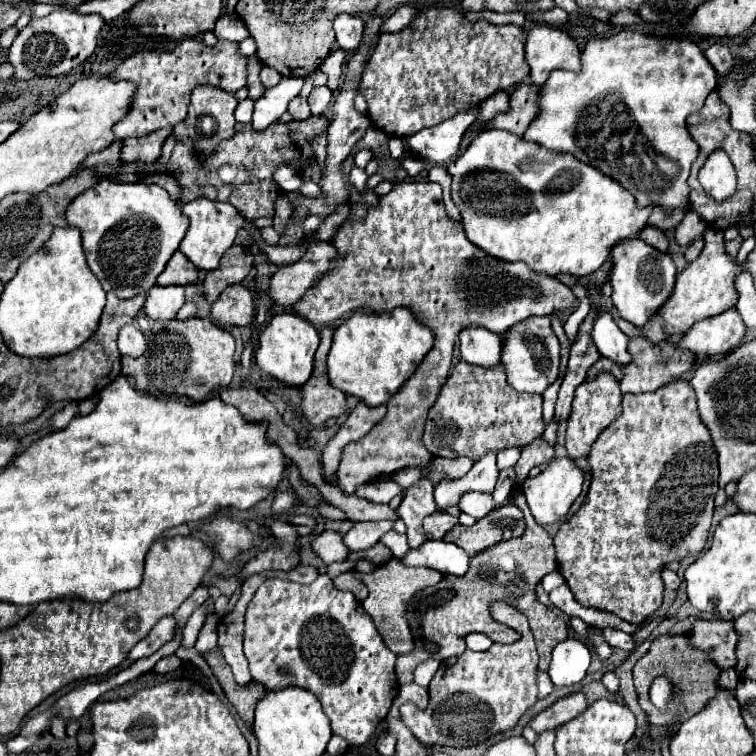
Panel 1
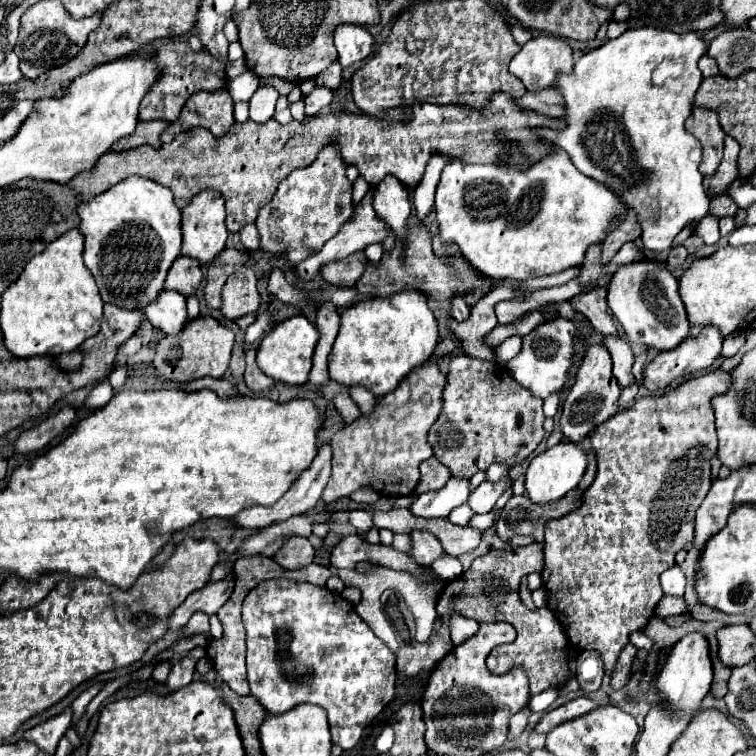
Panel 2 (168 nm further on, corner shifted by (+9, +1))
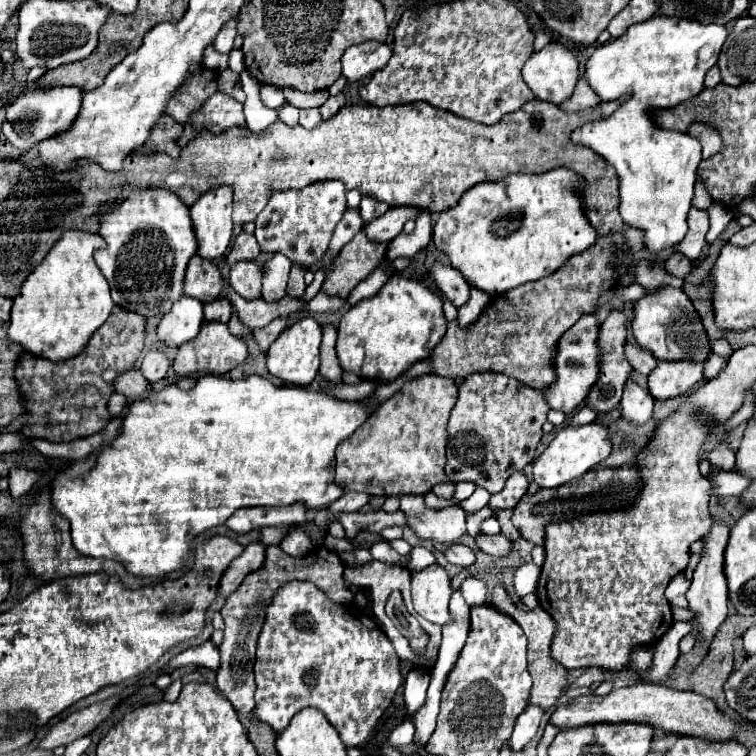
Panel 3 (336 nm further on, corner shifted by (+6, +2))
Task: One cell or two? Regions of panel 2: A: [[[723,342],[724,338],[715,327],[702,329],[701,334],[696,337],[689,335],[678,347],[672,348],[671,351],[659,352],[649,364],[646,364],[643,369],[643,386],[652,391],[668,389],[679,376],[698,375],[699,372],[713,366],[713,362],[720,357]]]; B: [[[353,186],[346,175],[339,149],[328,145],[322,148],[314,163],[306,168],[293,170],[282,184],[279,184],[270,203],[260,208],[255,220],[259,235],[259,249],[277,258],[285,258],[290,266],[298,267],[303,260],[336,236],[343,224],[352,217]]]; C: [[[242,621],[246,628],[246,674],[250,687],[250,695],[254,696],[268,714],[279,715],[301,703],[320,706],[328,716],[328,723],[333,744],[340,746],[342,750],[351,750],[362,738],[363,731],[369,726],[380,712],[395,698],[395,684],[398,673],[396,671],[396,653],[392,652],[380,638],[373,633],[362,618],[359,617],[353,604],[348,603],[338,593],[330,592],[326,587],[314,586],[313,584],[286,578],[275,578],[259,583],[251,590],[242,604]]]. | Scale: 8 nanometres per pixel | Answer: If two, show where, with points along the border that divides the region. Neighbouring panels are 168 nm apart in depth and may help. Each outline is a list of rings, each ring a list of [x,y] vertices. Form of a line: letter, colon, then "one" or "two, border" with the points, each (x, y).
A: one
B: one
C: one

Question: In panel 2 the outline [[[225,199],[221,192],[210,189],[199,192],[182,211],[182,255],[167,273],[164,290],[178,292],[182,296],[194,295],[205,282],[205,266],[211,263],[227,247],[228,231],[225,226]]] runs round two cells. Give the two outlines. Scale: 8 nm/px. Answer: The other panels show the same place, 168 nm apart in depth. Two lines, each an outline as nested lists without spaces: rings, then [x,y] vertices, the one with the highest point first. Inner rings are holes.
[[[210,189],[199,192],[182,211],[182,247],[184,256],[195,257],[204,267],[227,247],[228,231],[225,226],[225,199],[221,192]]]
[[[181,255],[167,273],[164,290],[178,292],[182,296],[194,295],[205,282],[205,268],[195,257]]]

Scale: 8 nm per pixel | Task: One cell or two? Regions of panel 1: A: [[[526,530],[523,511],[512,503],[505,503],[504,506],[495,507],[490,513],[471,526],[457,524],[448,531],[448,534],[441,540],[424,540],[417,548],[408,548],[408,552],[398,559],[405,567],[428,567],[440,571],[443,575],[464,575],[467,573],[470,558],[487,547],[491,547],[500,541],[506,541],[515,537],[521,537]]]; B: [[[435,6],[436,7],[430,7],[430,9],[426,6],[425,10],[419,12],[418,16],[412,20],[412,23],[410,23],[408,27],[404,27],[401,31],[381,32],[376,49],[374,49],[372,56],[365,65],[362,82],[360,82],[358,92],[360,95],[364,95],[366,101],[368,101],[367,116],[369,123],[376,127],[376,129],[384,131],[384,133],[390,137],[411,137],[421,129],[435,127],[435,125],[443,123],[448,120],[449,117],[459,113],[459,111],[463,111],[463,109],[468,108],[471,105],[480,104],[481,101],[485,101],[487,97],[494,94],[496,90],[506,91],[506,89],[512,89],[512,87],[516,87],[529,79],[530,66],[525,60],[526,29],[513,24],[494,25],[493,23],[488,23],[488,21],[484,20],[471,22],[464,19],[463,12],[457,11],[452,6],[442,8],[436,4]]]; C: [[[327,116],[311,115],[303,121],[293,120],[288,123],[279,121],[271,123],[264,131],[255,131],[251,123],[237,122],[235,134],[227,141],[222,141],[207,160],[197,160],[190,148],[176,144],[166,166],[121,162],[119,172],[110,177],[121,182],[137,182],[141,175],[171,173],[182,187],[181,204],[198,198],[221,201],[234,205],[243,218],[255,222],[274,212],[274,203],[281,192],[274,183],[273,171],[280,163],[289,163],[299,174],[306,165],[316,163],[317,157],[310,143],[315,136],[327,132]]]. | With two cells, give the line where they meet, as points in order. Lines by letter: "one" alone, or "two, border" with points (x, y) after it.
A: two, border (442, 540), (457, 544), (471, 557)
B: one
C: one

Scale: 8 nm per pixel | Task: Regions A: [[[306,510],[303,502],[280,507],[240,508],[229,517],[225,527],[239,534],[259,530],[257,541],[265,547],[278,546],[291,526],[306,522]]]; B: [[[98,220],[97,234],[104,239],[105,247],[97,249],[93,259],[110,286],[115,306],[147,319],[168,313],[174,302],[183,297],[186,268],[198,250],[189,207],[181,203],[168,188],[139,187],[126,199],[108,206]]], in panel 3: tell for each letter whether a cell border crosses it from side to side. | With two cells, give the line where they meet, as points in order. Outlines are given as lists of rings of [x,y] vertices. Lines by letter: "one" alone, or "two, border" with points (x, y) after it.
A: two, border (258, 529), (269, 526), (285, 527), (287, 529)
B: one

